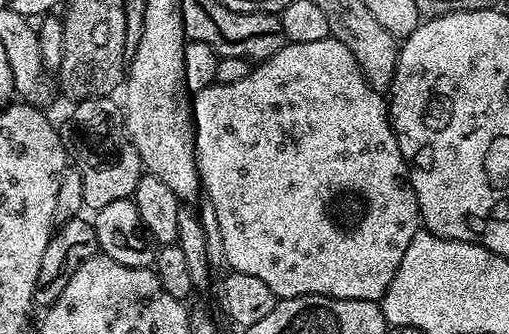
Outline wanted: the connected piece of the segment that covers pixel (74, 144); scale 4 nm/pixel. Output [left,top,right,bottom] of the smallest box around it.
[60,97,142,211]

